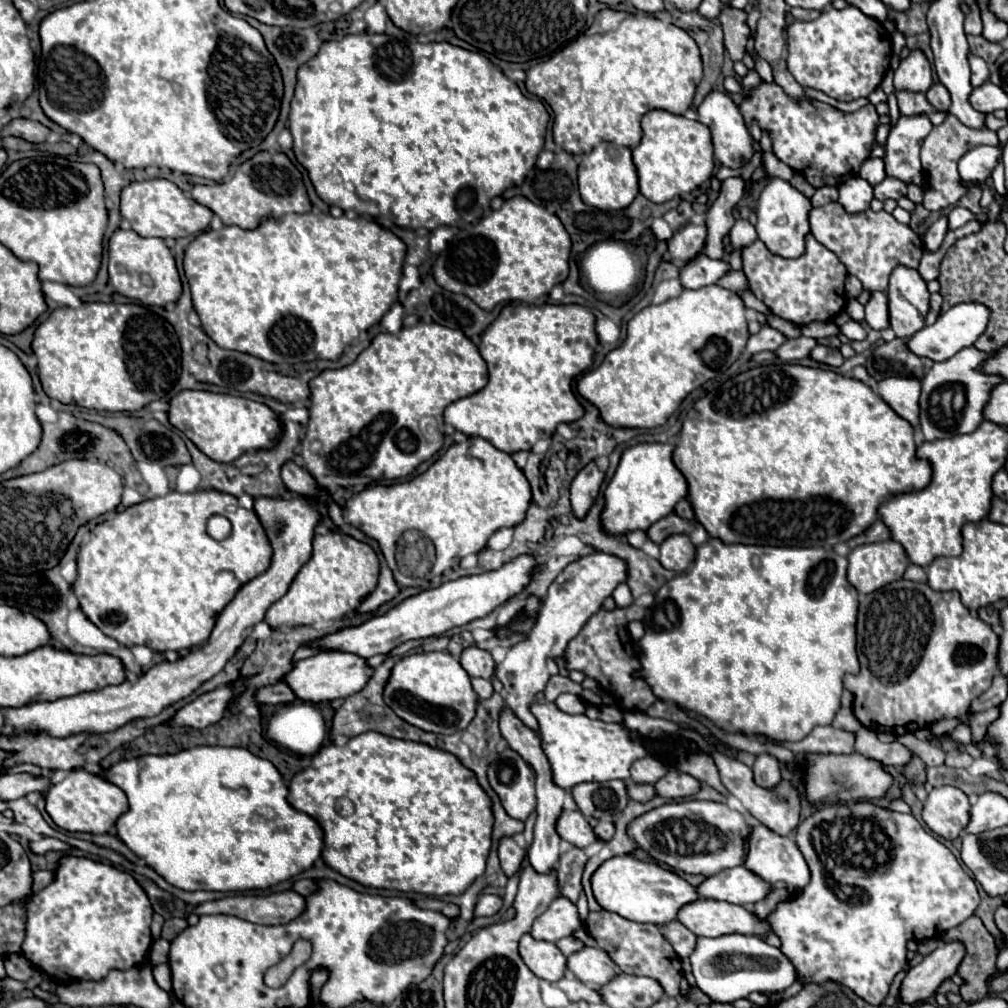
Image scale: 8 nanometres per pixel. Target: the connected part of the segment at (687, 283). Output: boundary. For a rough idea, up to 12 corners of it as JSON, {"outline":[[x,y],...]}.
{"outline":[[703,254],[681,268],[681,286],[715,284],[729,264]]}

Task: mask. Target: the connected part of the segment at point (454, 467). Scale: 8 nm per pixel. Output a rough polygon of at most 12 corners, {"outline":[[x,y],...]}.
{"outline":[[471,436],[409,482],[369,486],[345,518],[395,564],[405,530],[433,540],[431,576],[519,524],[529,482]]}

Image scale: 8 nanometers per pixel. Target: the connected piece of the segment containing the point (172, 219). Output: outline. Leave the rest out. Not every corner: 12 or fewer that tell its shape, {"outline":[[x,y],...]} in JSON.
{"outline":[[173,182],[121,190],[121,216],[139,236],[203,232],[213,212]]}

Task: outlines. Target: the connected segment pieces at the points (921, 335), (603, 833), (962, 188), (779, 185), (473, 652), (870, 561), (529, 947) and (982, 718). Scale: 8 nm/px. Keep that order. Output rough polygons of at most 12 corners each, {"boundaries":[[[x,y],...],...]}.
{"boundaries":[[[977,302],[957,304],[907,340],[943,362],[973,346],[989,322]],[[599,822],[595,838],[607,842],[615,828],[611,822]],[[955,116],[921,144],[923,206],[941,211],[967,194],[957,162],[975,146],[997,146],[995,132]],[[771,178],[757,236],[781,258],[805,254],[809,198]],[[469,646],[461,666],[469,676],[491,678],[495,662],[487,650]],[[895,540],[849,552],[847,580],[871,594],[909,564]],[[525,934],[519,954],[541,980],[563,978],[567,958],[551,942]],[[999,706],[968,718],[972,740],[983,738],[999,717]]]}

